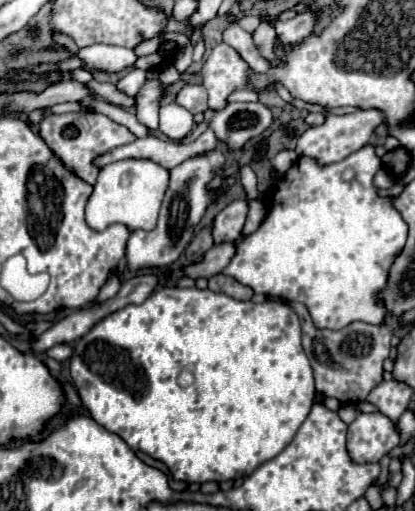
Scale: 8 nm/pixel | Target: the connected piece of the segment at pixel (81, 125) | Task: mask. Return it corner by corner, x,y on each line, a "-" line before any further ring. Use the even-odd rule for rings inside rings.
77,111
77,113
63,113
63,115
45,115
45,143
65,163
67,169
73,169
89,185
95,185
95,179
99,175
99,167
93,165
93,159
97,159
99,155
115,147
121,147
133,141
135,141
135,135
127,127
111,121
101,113

